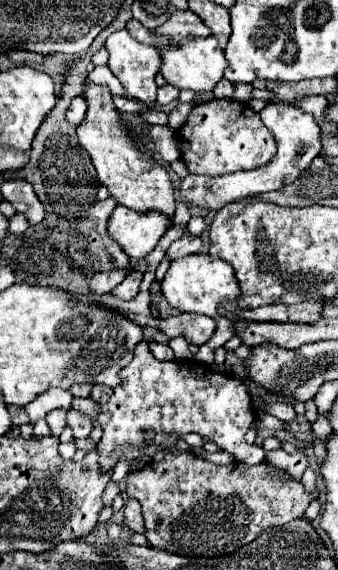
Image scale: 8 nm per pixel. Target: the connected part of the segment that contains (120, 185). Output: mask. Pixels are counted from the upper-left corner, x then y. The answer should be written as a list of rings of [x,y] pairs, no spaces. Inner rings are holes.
[[[90,81],[84,83],[82,97],[88,103],[88,111],[84,121],[78,125],[76,135],[80,145],[90,153],[90,159],[98,171],[98,179],[108,187],[110,195],[120,203],[134,211],[150,211],[158,209],[166,213],[170,219],[174,215],[174,185],[168,171],[152,157],[152,151],[142,147],[134,135],[130,123],[122,119],[122,113],[116,109],[108,87],[94,85]]]

